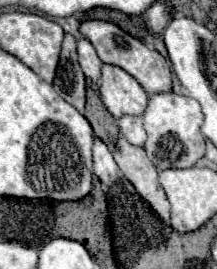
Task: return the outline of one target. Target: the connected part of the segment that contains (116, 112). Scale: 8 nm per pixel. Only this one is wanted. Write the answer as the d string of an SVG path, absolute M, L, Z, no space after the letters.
M104 64L100 80L100 96L114 118L142 116L148 104L144 88L122 68Z

